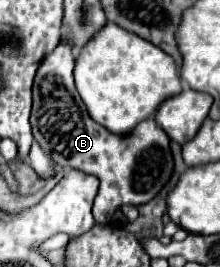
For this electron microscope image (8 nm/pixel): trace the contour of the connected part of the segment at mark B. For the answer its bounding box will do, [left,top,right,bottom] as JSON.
[30,38,172,224]

